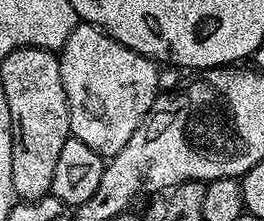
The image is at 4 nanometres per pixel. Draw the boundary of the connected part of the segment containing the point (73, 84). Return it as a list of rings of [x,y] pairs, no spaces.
[[[87,23],[76,24],[58,56],[71,136],[86,143],[86,147],[99,157],[107,159],[118,155],[118,151],[126,147],[130,135],[138,131],[142,119],[161,92],[161,70],[157,62],[130,51],[130,47],[122,47],[118,39]]]

